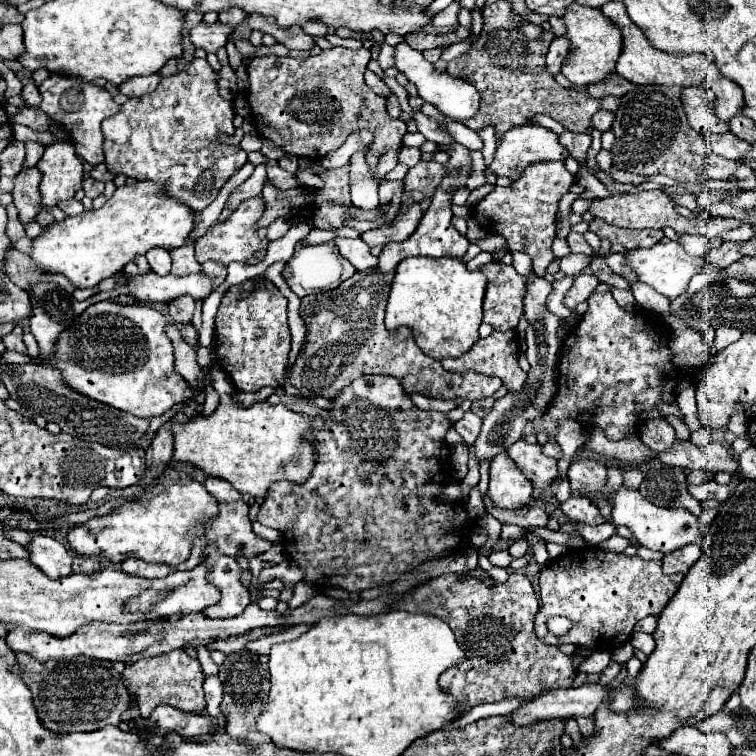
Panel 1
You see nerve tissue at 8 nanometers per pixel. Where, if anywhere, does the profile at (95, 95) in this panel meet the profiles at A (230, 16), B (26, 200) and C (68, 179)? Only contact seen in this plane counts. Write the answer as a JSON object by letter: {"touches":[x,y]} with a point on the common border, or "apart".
{"A":"apart","B":"apart","C":{"touches":[74,148]}}

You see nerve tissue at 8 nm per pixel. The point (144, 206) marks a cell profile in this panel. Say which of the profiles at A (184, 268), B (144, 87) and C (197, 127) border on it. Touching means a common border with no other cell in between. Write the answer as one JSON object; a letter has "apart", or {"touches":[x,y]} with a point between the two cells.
{"A":{"touches":[180,246]},"B":"apart","C":{"touches":[167,193]}}

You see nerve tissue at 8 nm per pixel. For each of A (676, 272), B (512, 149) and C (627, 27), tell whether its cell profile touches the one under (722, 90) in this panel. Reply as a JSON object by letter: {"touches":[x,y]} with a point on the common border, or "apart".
{"A":"apart","B":"apart","C":{"touches":[705,72]}}

